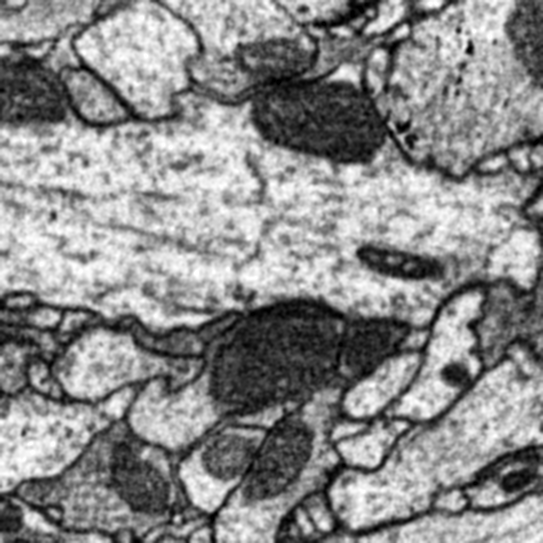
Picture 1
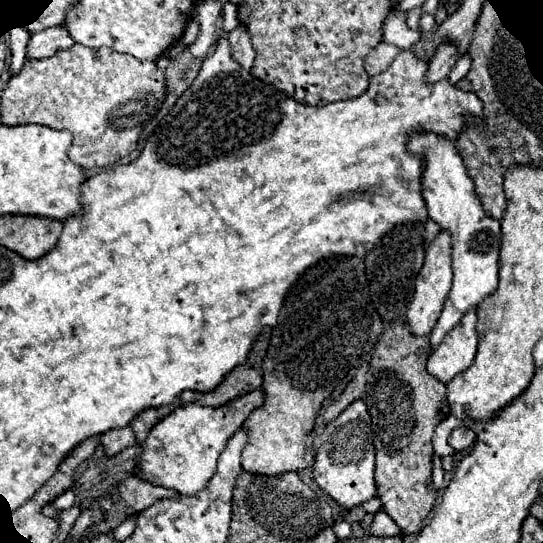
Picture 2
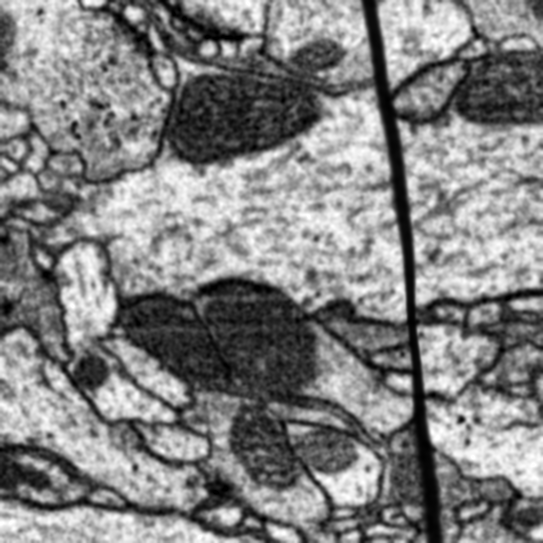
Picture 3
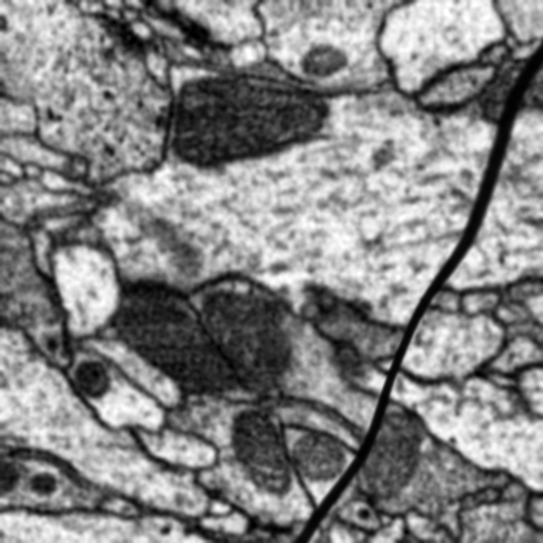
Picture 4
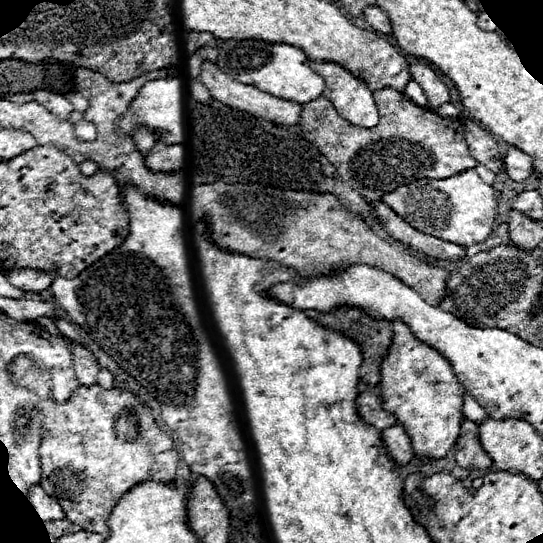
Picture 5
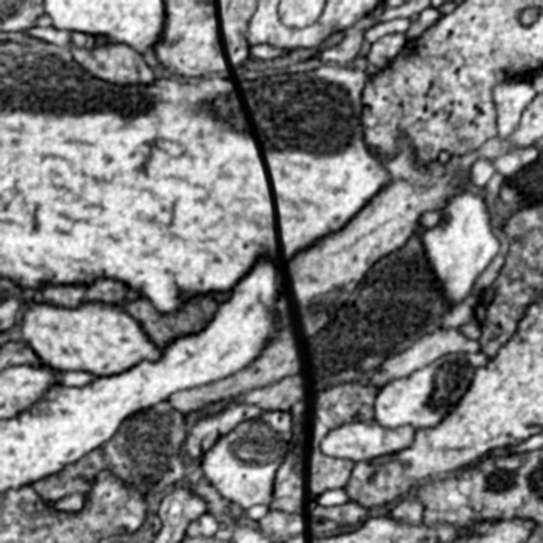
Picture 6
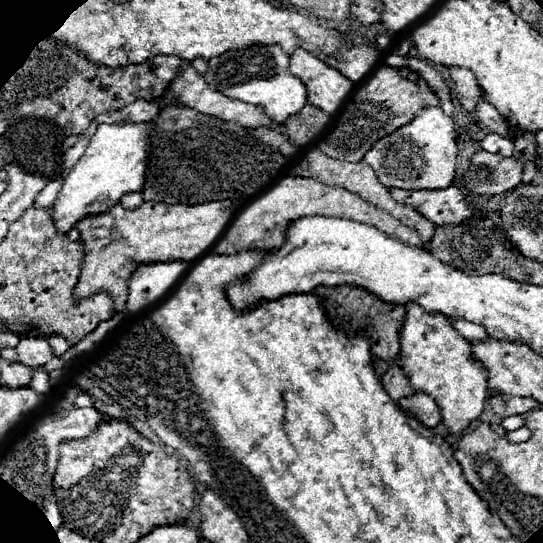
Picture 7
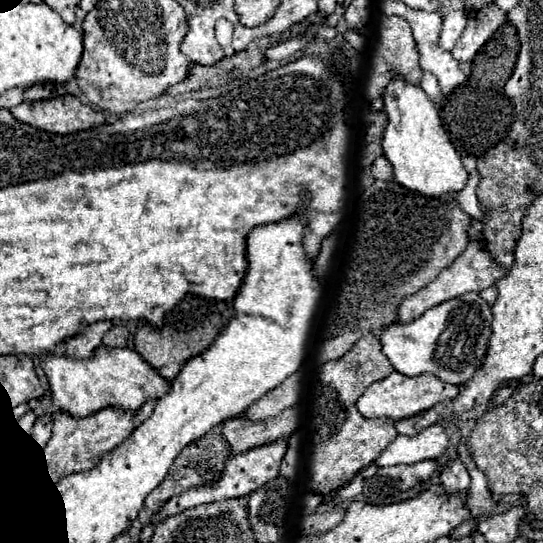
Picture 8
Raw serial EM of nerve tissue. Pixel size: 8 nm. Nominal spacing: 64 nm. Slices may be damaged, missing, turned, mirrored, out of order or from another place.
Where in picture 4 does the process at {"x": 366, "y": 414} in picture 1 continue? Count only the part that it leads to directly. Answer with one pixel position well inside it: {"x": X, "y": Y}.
{"x": 143, "y": 374}

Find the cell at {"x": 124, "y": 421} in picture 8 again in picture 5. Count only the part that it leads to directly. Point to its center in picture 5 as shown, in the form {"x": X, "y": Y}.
{"x": 513, "y": 443}

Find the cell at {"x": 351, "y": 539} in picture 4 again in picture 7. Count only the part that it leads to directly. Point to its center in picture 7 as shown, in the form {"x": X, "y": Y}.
{"x": 493, "y": 142}

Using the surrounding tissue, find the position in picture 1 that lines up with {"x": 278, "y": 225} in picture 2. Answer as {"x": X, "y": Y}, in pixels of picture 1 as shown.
{"x": 305, "y": 238}

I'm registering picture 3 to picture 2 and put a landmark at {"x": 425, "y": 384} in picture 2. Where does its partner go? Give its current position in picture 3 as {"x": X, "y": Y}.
{"x": 222, "y": 453}

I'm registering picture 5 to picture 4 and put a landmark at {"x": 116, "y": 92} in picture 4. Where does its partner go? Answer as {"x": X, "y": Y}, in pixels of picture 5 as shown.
{"x": 41, "y": 230}

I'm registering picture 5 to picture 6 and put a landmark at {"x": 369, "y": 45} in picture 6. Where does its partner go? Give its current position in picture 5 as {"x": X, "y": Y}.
{"x": 28, "y": 294}

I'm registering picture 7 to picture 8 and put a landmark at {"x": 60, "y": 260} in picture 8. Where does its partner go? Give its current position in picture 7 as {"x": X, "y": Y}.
{"x": 358, "y": 475}

